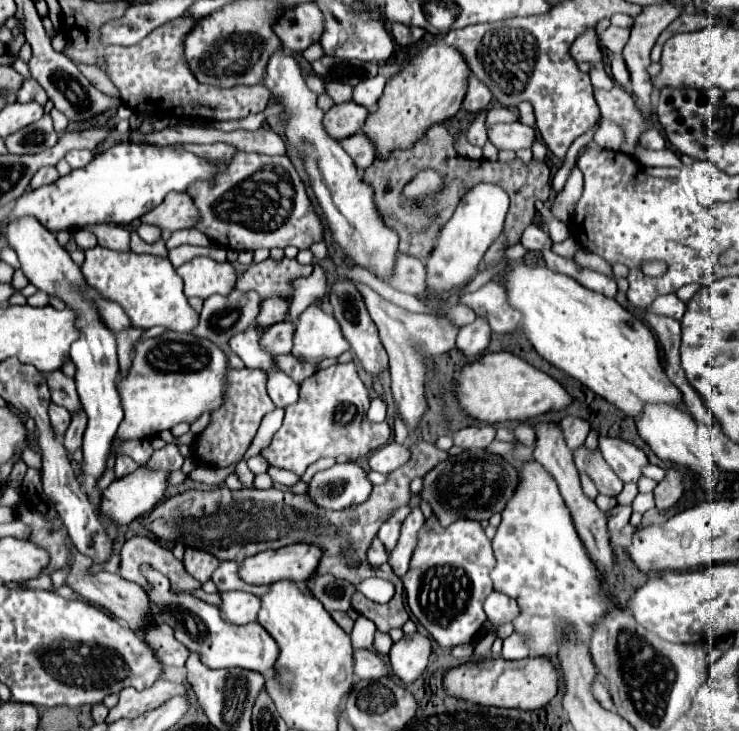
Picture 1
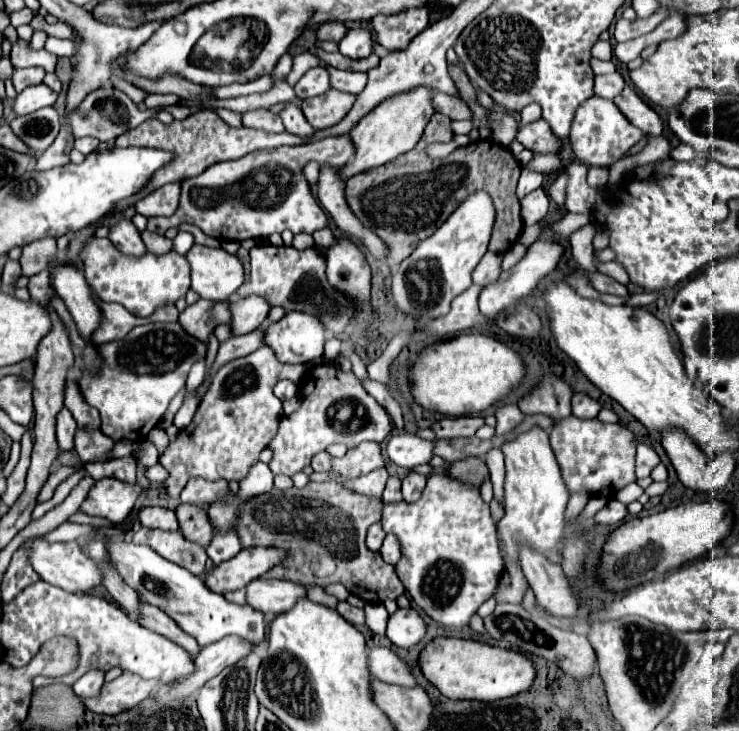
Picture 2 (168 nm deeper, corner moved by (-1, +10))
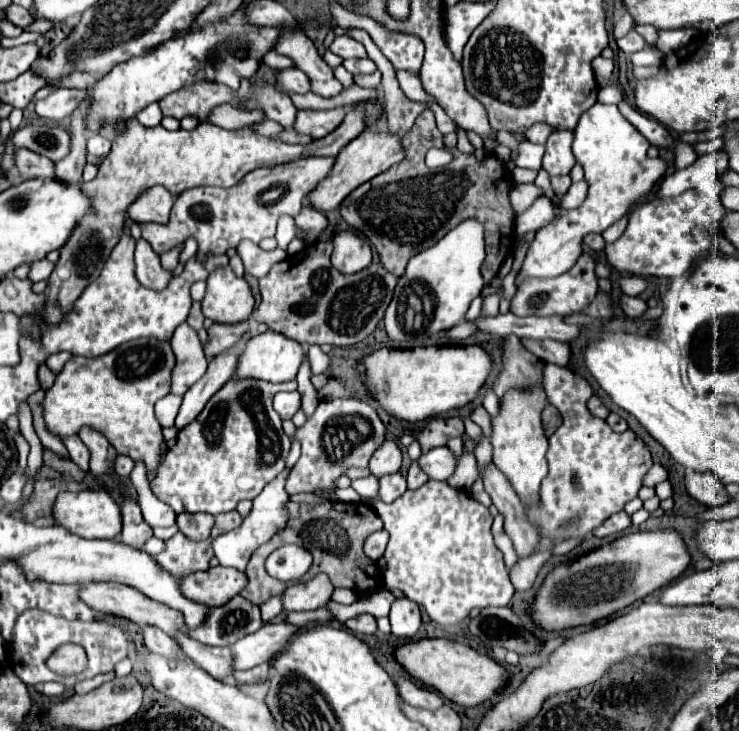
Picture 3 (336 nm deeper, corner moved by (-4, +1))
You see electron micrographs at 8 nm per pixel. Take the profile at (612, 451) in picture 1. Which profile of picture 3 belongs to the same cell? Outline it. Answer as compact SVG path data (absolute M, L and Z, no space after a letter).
M653 464L651 466L651 470L645 474L645 478L643 478L643 484L645 486L657 486L659 482L663 482L663 480L667 480L667 470L661 466L661 464Z

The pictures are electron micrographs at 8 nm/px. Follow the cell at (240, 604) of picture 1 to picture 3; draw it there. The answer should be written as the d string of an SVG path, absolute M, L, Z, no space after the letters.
M325 574L313 578L303 584L293 584L281 592L283 610L287 612L301 612L301 610L317 610L325 606L333 594L333 586Z

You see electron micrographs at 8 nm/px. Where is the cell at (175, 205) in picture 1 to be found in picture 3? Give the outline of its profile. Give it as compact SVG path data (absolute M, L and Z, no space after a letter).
M155 186L151 190L147 190L147 194L139 196L131 210L129 210L129 216L135 220L135 222L157 222L157 224L163 224L169 220L169 212L171 212L171 206L173 206L175 198L173 194L163 188L163 186Z

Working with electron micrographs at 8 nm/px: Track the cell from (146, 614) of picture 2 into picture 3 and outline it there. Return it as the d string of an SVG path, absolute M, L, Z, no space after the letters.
M177 632L173 634L175 642L181 646L181 650L197 664L203 666L213 678L225 678L231 674L231 652L229 648L215 648L215 646L205 646L197 640L193 640L189 634Z

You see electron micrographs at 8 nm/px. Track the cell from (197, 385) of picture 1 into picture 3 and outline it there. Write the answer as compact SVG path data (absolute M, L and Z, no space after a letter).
M153 336L125 342L97 358L71 356L65 368L57 374L51 390L45 394L43 416L49 432L67 438L77 434L81 426L91 426L107 436L117 454L143 460L147 472L157 468L163 432L153 406L159 398L171 392L171 372L175 362L171 344Z

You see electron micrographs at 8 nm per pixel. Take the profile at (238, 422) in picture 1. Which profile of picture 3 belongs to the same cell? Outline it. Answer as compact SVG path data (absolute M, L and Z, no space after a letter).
M231 378L213 398L207 402L199 418L179 430L177 444L165 454L157 478L151 482L153 494L169 504L177 514L181 512L207 512L219 514L235 510L239 500L253 500L265 484L269 484L285 466L285 458L291 448L289 436L283 432L281 418L277 412L271 412L271 402L277 392L293 392L297 382L265 382L257 378Z

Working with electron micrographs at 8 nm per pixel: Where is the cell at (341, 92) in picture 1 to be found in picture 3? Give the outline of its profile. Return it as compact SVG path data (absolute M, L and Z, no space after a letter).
M289 68L289 70L277 72L277 84L283 86L285 90L293 90L297 94L311 92L311 80L299 68Z

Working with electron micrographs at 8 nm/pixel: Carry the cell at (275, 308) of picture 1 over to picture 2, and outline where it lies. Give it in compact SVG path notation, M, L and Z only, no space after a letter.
M234 297L230 301L230 309L232 309L232 321L230 321L230 329L232 335L244 335L250 331L256 331L258 325L266 319L270 307L262 297Z

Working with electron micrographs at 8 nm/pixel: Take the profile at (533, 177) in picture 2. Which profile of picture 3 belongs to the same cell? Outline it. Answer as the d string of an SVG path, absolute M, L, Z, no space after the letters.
M547 196L537 198L523 214L519 214L515 218L515 232L517 234L525 234L525 232L537 232L539 228L543 228L551 218L555 216L553 204L547 204Z

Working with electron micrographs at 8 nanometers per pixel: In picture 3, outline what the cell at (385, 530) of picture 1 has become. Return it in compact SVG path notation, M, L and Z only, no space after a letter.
M399 472L379 478L379 498L387 504L397 500L405 490L407 490L407 482Z

